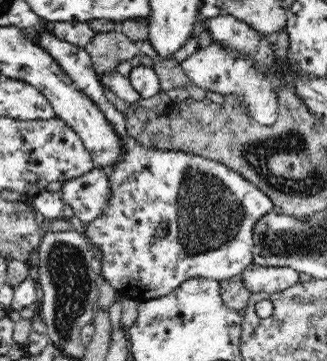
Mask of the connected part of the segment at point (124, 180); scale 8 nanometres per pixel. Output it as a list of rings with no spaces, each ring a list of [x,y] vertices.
[[[41,28],[27,30],[26,39],[54,58],[77,88],[102,109],[125,143],[124,162],[115,169],[103,169],[111,185],[109,208],[101,218],[95,218],[93,222],[83,225],[90,246],[95,245],[101,249],[101,275],[117,290],[117,294],[141,303],[167,296],[182,282],[193,277],[222,281],[240,276],[247,270],[254,259],[255,221],[272,210],[274,204],[271,199],[223,164],[199,157],[197,154],[145,148],[135,138],[127,135],[125,115],[105,97],[104,88],[98,81],[97,71],[85,48],[60,39],[49,28],[47,31]]]

